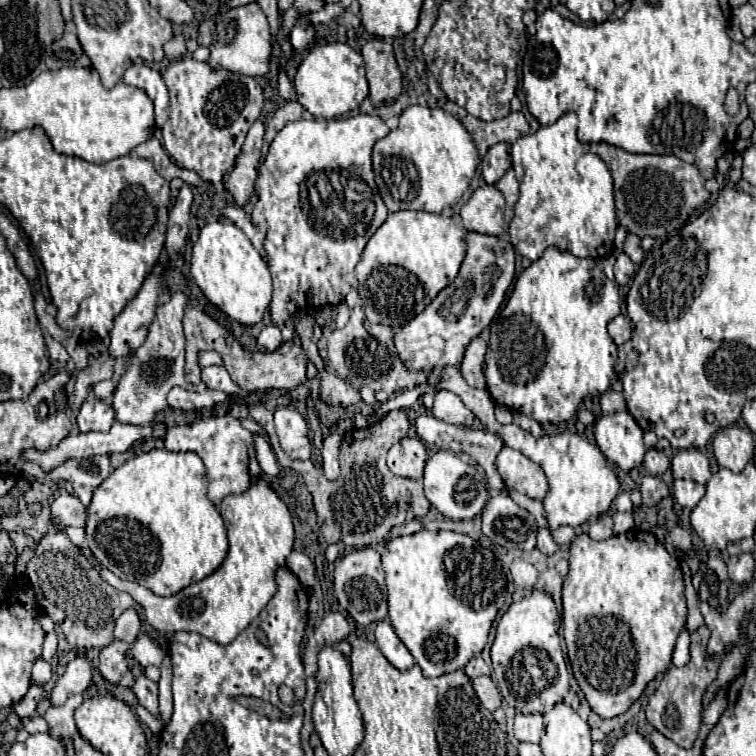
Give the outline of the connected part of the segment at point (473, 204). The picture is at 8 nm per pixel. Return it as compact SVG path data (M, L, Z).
M480 186L460 210L468 232L504 236L504 198L496 186Z

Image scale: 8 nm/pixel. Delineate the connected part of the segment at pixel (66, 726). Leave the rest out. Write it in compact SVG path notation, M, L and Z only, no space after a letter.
M82 692L78 696L70 696L68 702L64 706L50 706L44 714L44 720L48 722L50 730L48 734L52 734L54 738L72 738L72 734L76 732L76 724L74 724L74 710L84 702L88 692Z

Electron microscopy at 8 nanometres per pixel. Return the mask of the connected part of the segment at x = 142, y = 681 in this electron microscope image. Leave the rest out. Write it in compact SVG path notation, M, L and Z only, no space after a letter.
M144 674L136 678L136 684L132 686L138 702L152 714L158 714L158 686L156 682L148 680Z

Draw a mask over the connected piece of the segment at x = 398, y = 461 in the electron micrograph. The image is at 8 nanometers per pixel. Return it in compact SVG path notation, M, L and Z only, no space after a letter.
M416 436L402 438L388 452L388 468L390 472L394 472L394 476L420 480L424 464L426 464L426 448Z

